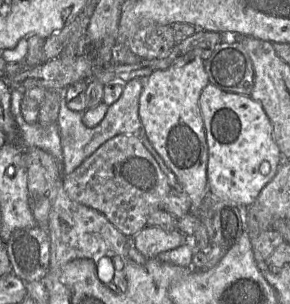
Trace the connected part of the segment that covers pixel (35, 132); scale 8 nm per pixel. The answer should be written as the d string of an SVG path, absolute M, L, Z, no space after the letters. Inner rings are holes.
M17 115L17 119L22 129L22 145L25 148L37 147L48 152L62 165L63 153L58 123L42 127L37 122L28 124L22 115Z

